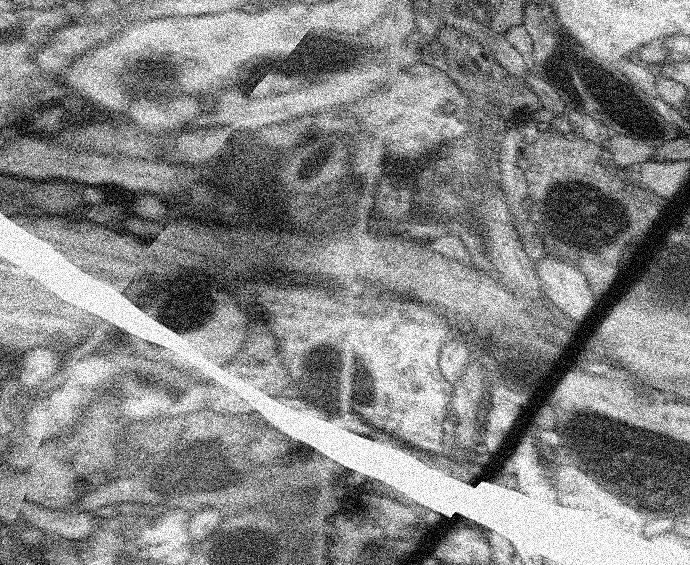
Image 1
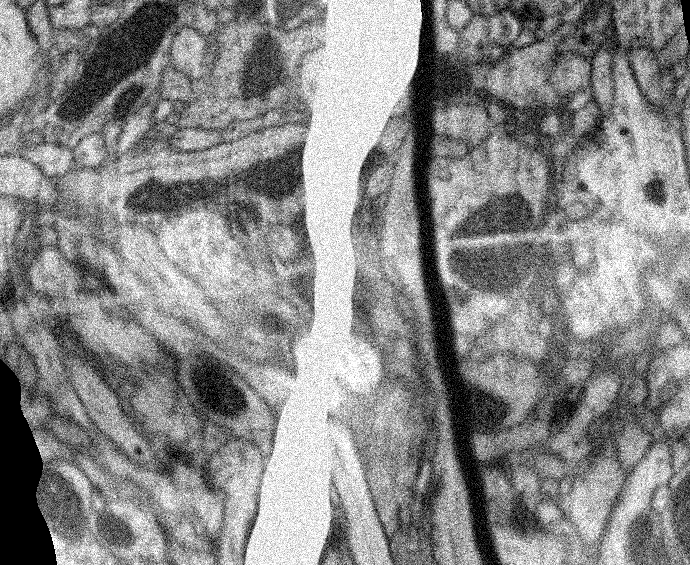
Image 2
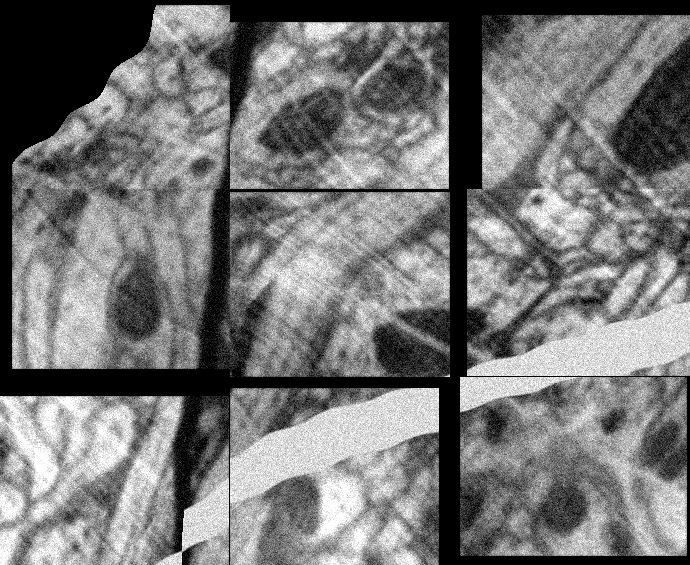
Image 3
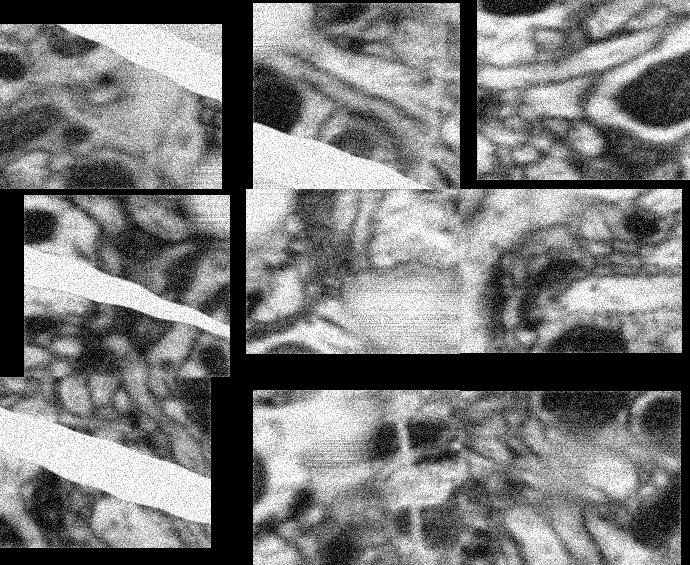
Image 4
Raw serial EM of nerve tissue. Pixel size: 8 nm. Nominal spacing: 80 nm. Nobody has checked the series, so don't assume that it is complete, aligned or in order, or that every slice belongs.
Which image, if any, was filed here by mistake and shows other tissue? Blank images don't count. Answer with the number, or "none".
none

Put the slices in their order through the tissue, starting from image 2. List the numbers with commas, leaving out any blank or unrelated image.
2, 3, 1, 4

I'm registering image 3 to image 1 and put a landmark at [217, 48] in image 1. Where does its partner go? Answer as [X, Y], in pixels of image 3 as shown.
[87, 351]

